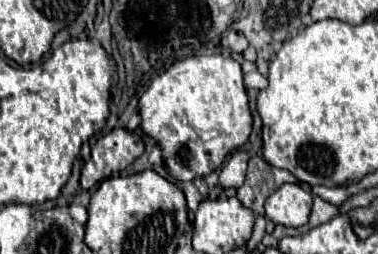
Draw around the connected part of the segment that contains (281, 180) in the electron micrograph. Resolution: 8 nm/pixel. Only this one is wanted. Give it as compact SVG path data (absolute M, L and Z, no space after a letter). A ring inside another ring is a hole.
M254 156L248 164L244 184L238 188L236 198L256 214L264 214L264 200L286 182L298 182L288 170L270 166L262 156Z

